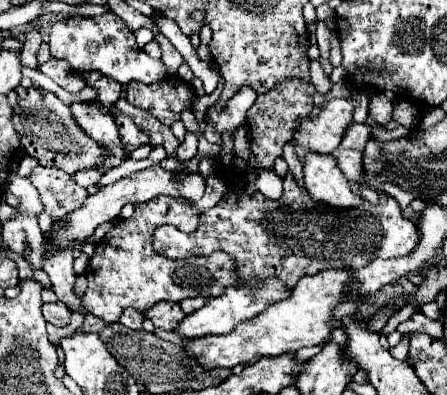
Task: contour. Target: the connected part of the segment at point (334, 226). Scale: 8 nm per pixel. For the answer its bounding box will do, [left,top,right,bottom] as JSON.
[153,170,417,288]

